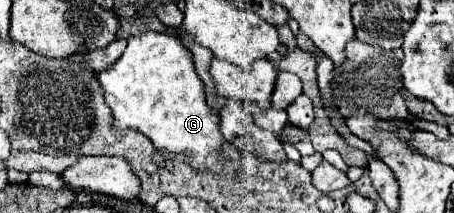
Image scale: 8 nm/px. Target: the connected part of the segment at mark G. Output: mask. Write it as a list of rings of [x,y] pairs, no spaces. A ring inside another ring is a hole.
[[[160,32],[132,36],[124,54],[110,68],[98,72],[96,78],[104,90],[104,100],[112,110],[116,130],[136,130],[148,136],[154,148],[168,152],[186,152],[190,166],[194,166],[196,170],[212,170],[216,174],[222,170],[222,162],[218,158],[218,148],[222,146],[218,114],[212,112],[212,108],[206,104],[204,84],[194,70],[192,52],[184,48],[176,36]]]

